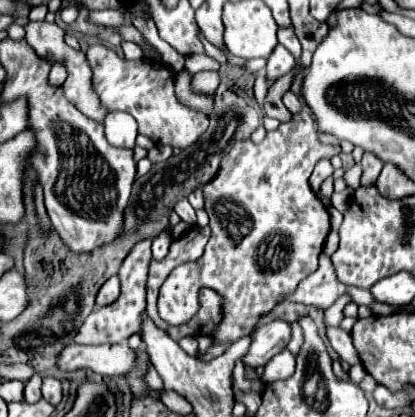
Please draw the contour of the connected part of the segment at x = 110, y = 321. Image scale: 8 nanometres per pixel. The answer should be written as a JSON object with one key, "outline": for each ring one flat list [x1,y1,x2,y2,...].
{"outline":[[151,239,139,241,133,251,127,255,127,259,121,265,119,271,119,279,121,279,121,295,117,297,117,301,113,301,111,305,105,305,101,309,95,309,85,323,81,325,81,329,77,331,75,343,123,343,125,339,129,339,133,333,139,333,141,329,141,313,145,311,145,281,147,281,147,269,152,258]]}

